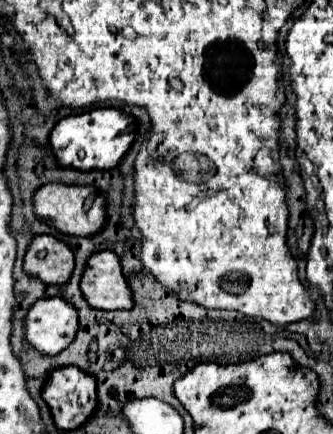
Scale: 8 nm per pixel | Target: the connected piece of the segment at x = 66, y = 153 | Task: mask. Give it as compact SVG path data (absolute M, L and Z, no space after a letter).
M97 108L83 114L73 114L61 118L49 134L49 144L59 166L75 170L109 170L119 164L119 160L129 150L135 138L135 122L131 116L115 108Z

